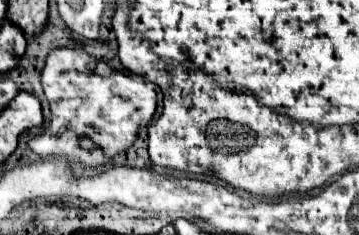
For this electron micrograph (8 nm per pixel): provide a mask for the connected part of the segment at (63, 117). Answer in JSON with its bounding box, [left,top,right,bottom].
[29,48,157,166]

